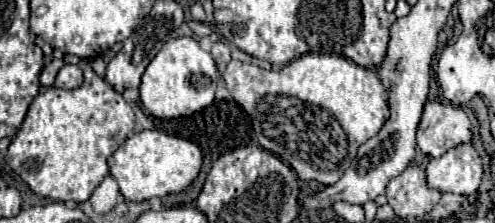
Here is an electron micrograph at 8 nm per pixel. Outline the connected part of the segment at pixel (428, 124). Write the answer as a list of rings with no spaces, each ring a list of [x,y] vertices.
[[[426,102],[418,124],[418,148],[428,156],[442,156],[446,150],[470,142],[472,124],[460,106]]]

